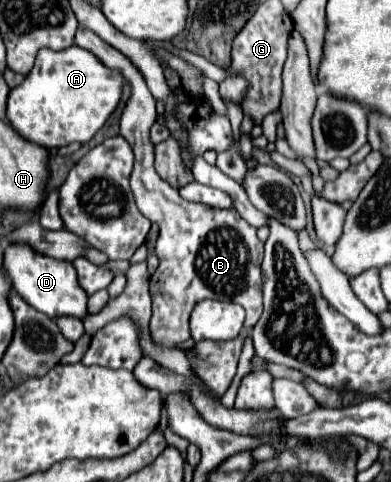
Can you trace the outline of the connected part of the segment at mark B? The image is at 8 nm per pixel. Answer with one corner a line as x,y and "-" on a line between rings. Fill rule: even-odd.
78,28
76,44
92,52
104,66
118,68
124,80
130,84
130,98
122,110
120,134
132,146
136,156
134,170
130,176
130,188
138,210
160,224
160,236
156,242
156,256
160,260
158,270
150,276
150,296
152,296
152,318
150,336
154,346
176,350
182,342
190,340
190,312
196,302
204,298
232,300
246,310
244,330
250,330
262,314
262,242
256,230
240,218
234,208
222,210
206,204
186,202
180,198
178,190
162,182
154,170
154,144
148,138
148,130
156,120
156,100
150,94
146,80
138,74
138,68
124,56
118,54
110,44
102,42
92,30

